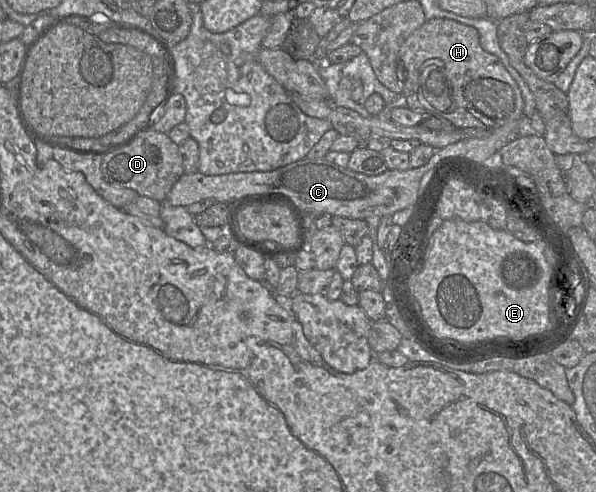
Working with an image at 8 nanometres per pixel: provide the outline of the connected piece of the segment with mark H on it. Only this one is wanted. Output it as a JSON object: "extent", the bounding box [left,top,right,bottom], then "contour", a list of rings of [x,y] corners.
{"extent":[397,19,524,130],"contour":[[[449,19],[426,20],[401,45],[398,60],[397,76],[404,83],[402,95],[413,111],[443,118],[457,129],[493,130],[524,116],[519,86],[500,59],[482,49],[479,34],[471,26]]]}

